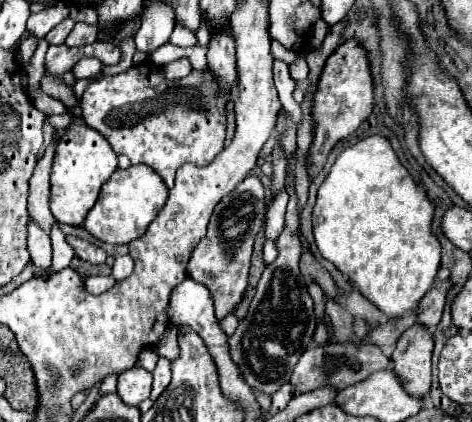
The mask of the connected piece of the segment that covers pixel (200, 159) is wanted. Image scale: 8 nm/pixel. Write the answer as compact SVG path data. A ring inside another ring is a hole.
M143 62L139 66L131 66L127 72L117 76L97 76L89 82L83 92L83 120L87 126L101 132L115 154L125 154L131 164L147 164L151 166L167 184L167 188L175 186L175 172L179 166L191 162L195 166L207 166L225 146L225 124L227 124L227 102L229 92L221 92L217 76L211 70L191 70L189 76L181 80L167 80L165 72L157 64Z

